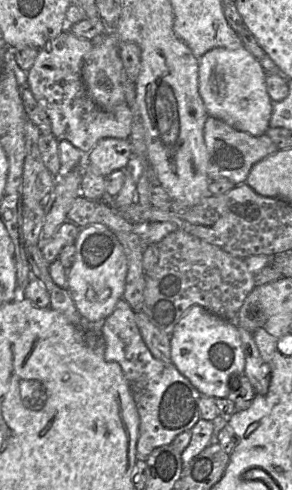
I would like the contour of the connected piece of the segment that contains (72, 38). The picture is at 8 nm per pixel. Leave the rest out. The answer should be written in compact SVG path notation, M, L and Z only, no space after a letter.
M69 29L64 30L59 36L39 49L36 60L28 71L28 87L35 99L48 115L52 134L58 140L67 140L73 146L88 154L103 138L129 139L132 132L133 114L124 102L112 110L99 107L89 96L82 78L82 67L85 56L92 50L93 41L75 36Z

